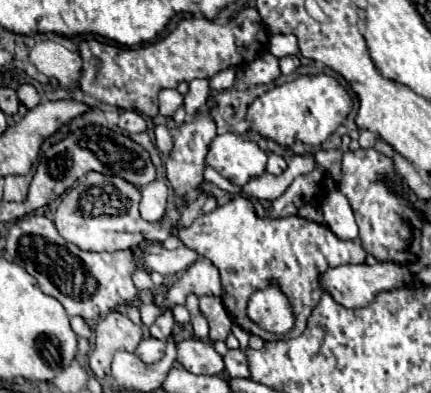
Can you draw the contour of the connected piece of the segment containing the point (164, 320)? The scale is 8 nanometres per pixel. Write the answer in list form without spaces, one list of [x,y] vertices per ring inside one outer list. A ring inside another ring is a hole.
[[[164,313],[164,315],[160,315],[160,317],[154,321],[154,325],[150,327],[150,335],[152,335],[154,339],[166,341],[166,337],[168,337],[170,331],[172,331],[172,327],[174,327],[172,315],[170,315],[170,313]]]

